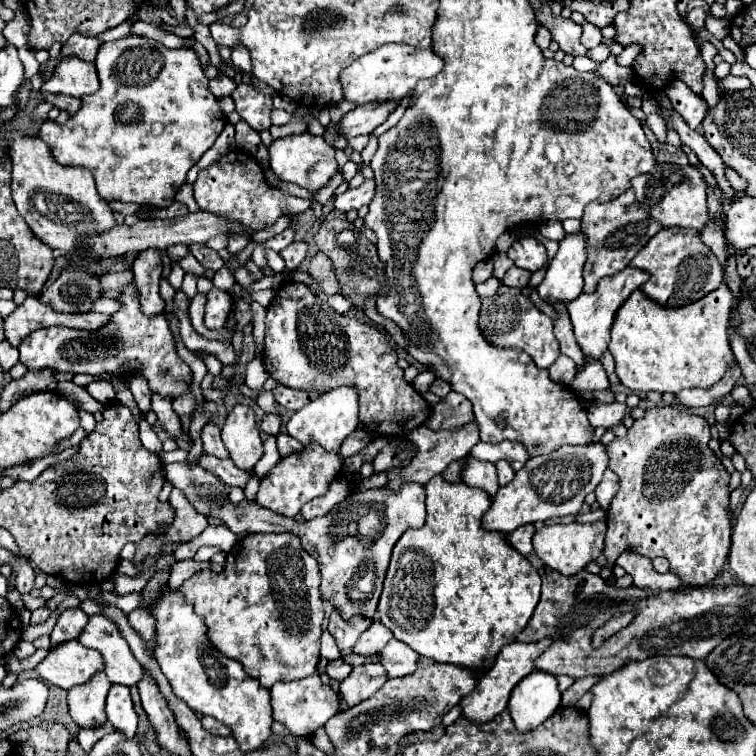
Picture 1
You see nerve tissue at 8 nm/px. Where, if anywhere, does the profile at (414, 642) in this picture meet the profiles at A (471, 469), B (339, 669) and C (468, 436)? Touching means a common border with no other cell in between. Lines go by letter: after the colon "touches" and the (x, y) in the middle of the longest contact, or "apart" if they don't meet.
A: touches (475, 487)
B: apart
C: touches (431, 479)

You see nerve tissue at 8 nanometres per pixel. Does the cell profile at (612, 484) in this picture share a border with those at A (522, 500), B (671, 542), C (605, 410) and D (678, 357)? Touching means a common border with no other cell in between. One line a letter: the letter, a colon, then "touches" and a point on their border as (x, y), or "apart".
A: touches (601, 480)
B: touches (617, 488)
C: apart
D: apart

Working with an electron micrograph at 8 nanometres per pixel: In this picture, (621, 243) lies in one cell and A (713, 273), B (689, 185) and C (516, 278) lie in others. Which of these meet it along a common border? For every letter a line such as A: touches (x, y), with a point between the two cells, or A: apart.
A: touches (643, 246)
B: touches (645, 208)
C: apart

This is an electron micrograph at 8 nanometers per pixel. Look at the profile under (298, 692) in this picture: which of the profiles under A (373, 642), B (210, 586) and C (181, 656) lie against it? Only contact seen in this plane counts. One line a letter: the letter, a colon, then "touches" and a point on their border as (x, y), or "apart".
A: apart
B: touches (293, 679)
C: touches (270, 705)

